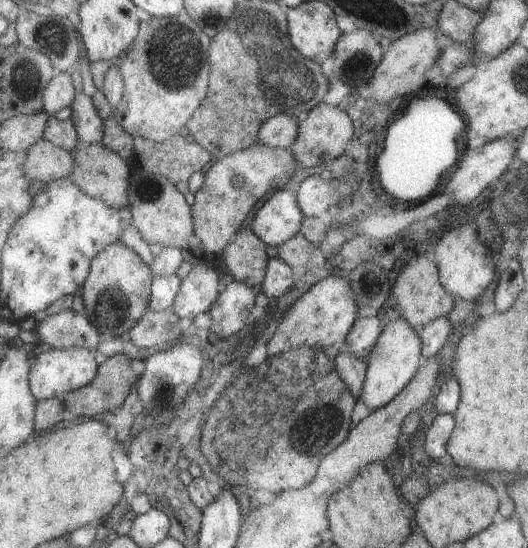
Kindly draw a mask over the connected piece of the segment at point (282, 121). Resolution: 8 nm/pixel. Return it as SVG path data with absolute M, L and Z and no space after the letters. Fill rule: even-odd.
M286 113L271 116L260 127L257 143L288 149L296 140L299 124L296 117Z

